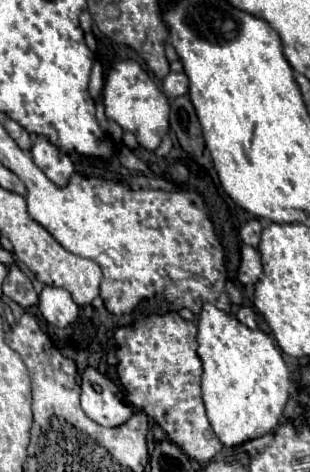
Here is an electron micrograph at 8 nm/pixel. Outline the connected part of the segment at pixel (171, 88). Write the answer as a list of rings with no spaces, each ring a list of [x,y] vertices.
[[[168,73],[162,83],[166,97],[180,97],[188,93],[188,77],[184,73]]]

